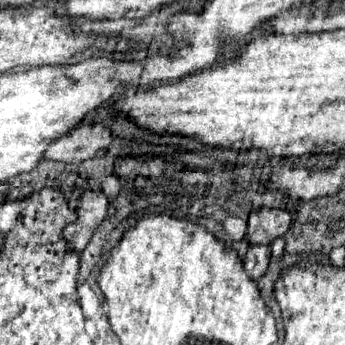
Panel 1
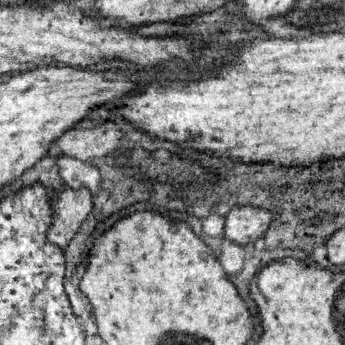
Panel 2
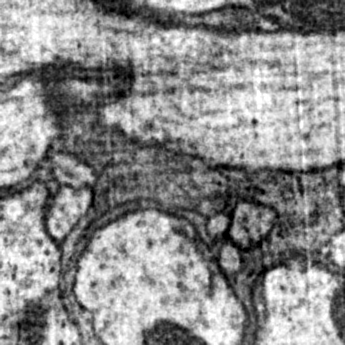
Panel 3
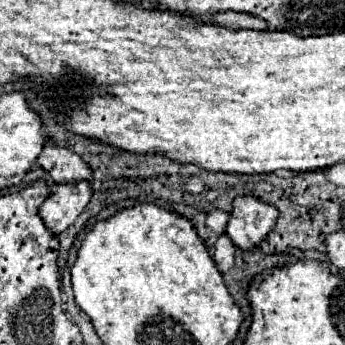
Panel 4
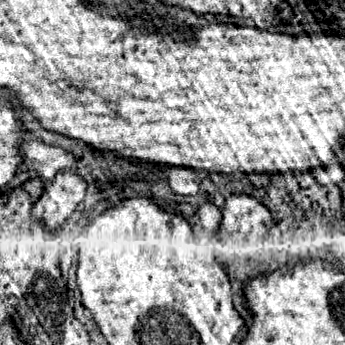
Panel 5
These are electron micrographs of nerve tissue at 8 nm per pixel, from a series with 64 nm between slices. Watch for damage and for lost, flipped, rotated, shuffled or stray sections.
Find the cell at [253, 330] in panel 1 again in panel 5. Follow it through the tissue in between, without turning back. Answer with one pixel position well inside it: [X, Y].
[149, 274]

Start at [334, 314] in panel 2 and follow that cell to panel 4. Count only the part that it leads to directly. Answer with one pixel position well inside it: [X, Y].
[304, 315]

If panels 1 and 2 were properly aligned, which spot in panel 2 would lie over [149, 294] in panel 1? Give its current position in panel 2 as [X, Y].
[136, 301]

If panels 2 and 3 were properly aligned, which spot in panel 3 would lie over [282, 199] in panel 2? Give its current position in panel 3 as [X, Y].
[284, 199]

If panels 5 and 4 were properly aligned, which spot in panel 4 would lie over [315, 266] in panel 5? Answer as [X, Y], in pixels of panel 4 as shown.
[309, 267]

